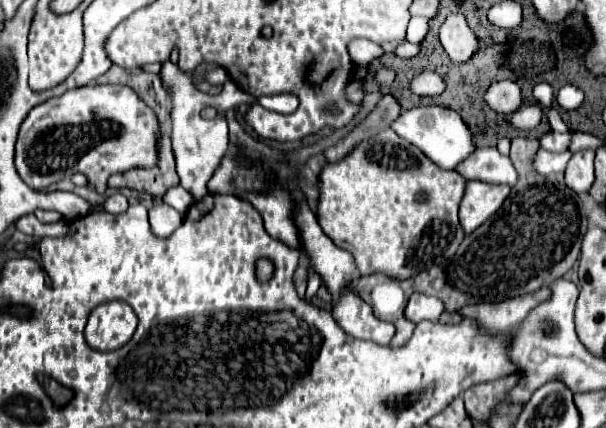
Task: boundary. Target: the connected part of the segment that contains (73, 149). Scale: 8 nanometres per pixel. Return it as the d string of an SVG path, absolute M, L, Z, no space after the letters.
M86 85L74 91L66 91L62 97L40 103L28 113L16 141L16 171L20 179L34 191L46 189L60 179L70 179L74 173L82 173L98 193L104 193L110 175L136 167L154 167L158 163L158 139L158 117L136 95L136 91L124 85Z

